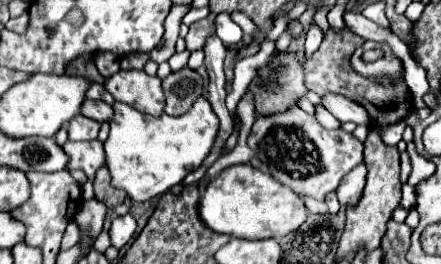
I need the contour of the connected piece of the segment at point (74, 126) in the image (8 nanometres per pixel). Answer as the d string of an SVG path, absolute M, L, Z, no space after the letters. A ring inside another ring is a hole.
M78 114L76 118L72 118L66 126L68 130L68 140L74 140L74 142L86 142L86 140L92 140L98 136L98 130L100 130L100 124Z

